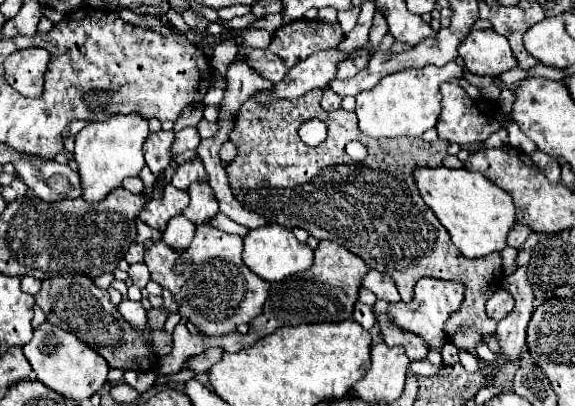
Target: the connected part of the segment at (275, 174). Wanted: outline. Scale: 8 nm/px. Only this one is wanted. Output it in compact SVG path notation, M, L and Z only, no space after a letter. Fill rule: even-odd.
M313 89L311 93L299 99L275 99L269 103L257 103L255 95L251 95L241 105L239 113L233 119L233 129L229 135L229 141L237 145L237 157L235 161L225 165L233 197L245 209L259 213L269 223L277 223L287 229L301 227L319 241L327 239L337 245L343 245L351 253L359 255L369 269L387 273L395 281L403 303L409 303L413 299L413 287L421 277L451 279L463 283L465 299L461 307L449 315L443 333L447 341L453 343L457 349L465 349L479 359L475 351L477 345L485 343L485 337L491 337L497 325L493 317L487 315L485 303L497 289L503 287L501 257L499 253L493 253L481 259L465 259L451 243L447 229L439 223L435 213L431 213L431 209L419 195L413 177L413 171L419 167L441 167L443 157L447 155L449 149L449 141L439 139L435 143L425 143L423 139L411 139L411 137L373 139L367 143L369 155L365 157L365 161L355 163L347 157L345 143L355 139L357 115L345 109L325 111L321 107L321 95L323 89ZM311 119L321 119L327 125L327 139L317 147L309 147L299 137L299 127Z

